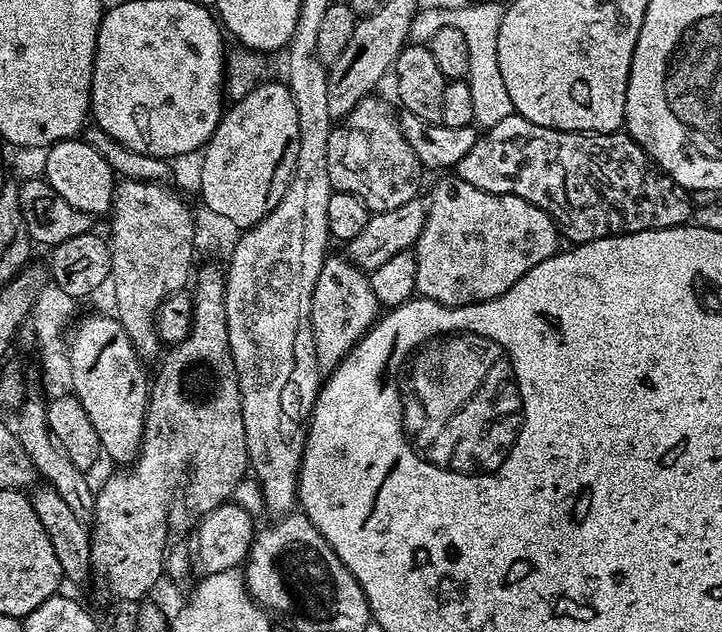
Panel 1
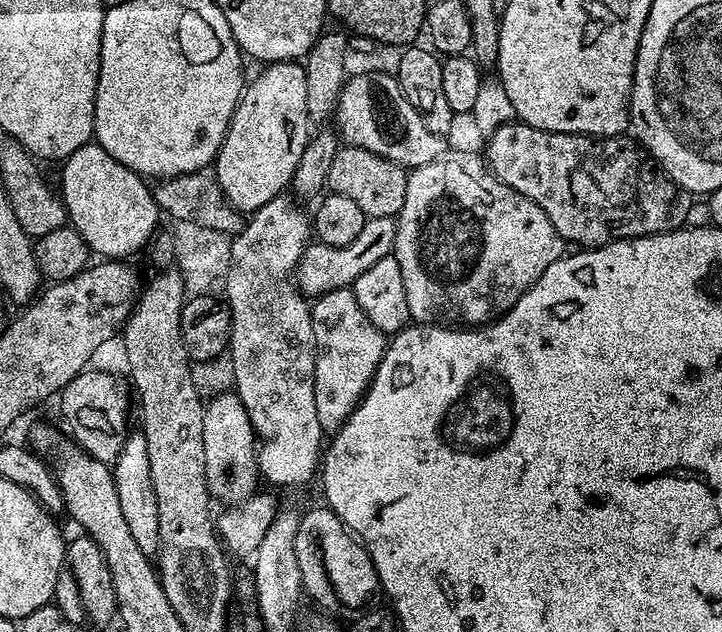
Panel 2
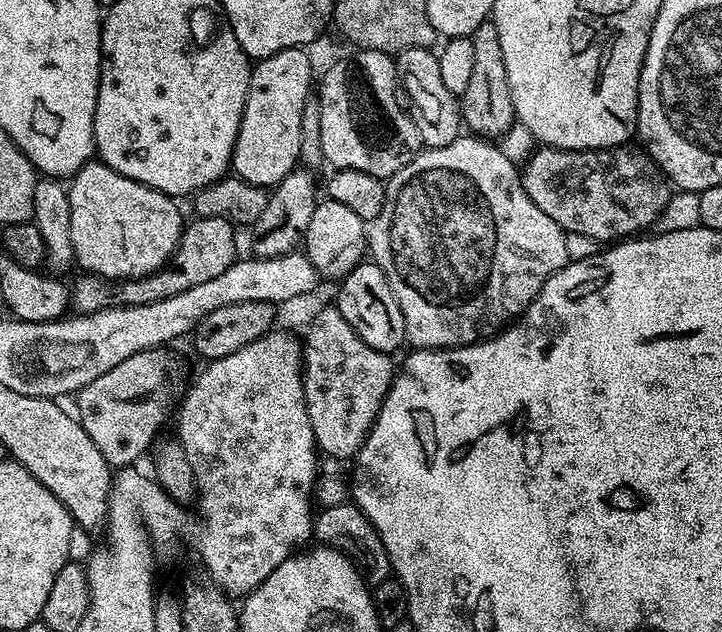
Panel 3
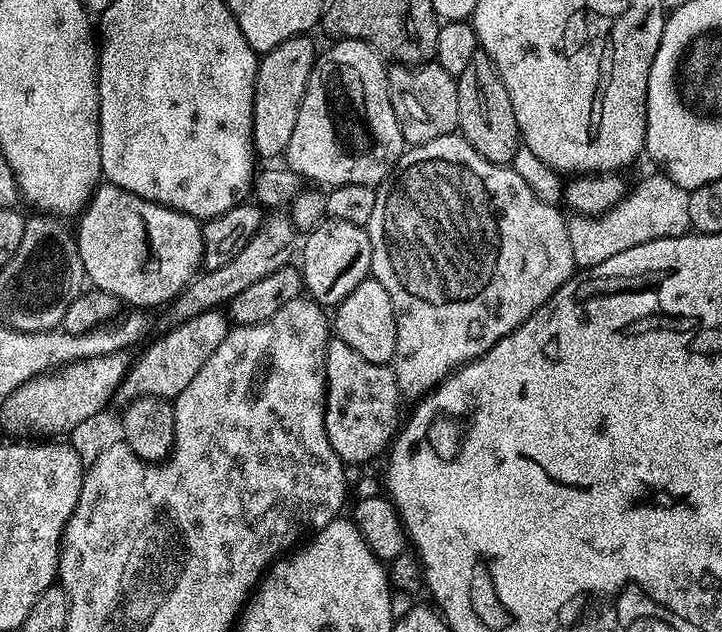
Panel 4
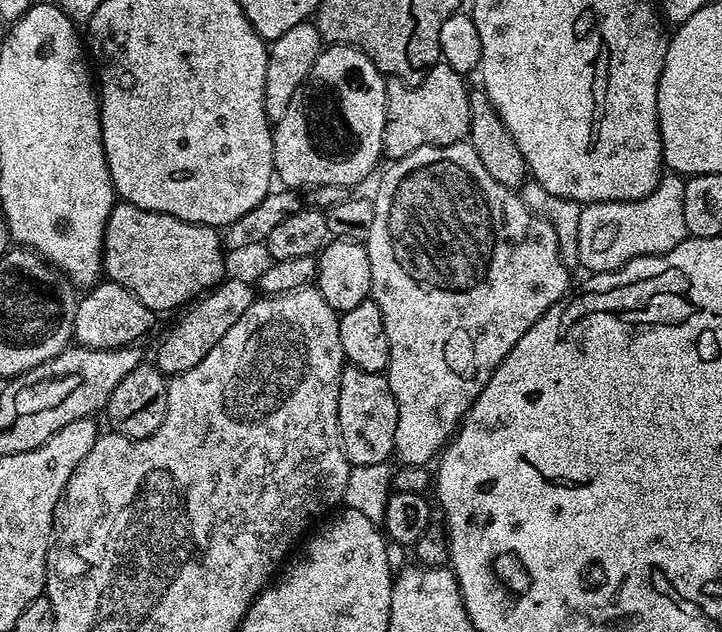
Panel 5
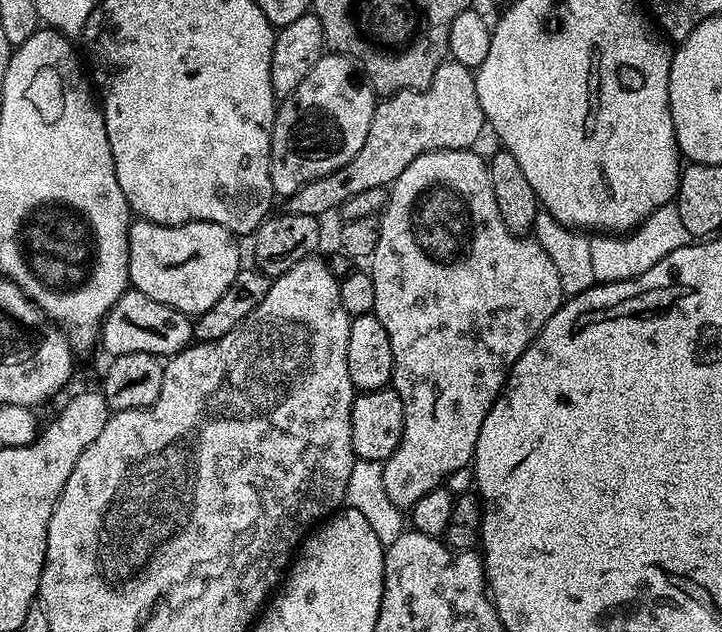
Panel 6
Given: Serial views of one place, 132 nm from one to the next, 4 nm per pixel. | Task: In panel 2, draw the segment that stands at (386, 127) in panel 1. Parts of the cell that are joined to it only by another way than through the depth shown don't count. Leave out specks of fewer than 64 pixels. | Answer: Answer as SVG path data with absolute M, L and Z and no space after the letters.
M341 146L330 162L327 187L332 192L342 194L342 198L351 198L364 211L365 217L394 218L402 210L402 202L406 200L407 181L408 172L400 165L378 154L370 154L370 150L365 148Z

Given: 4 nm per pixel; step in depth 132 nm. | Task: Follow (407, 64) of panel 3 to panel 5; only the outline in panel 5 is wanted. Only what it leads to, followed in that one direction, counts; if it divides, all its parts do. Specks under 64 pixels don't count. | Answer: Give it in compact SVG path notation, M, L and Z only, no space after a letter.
M438 62L426 74L421 84L410 85L395 78L387 81L388 117L384 131L384 156L389 161L401 160L406 154L414 154L419 148L446 146L461 143L470 130L469 85L464 85L465 77L450 70L450 66Z

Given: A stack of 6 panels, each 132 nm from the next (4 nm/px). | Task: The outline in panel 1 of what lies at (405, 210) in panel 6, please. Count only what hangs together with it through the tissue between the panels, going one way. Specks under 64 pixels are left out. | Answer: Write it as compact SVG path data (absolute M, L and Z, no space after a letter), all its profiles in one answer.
M444 174L426 196L428 213L422 226L422 234L416 239L416 292L425 300L445 304L447 308L457 308L467 304L481 304L498 298L525 276L538 262L555 256L558 251L558 229L556 223L541 208L517 196L490 194L462 182L454 174Z

